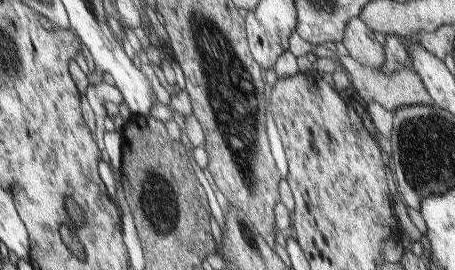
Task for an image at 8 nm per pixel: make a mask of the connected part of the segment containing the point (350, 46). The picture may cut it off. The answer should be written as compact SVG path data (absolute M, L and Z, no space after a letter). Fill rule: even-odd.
M359 17L350 18L346 22L344 34L342 34L342 44L352 60L368 66L370 70L382 71L384 50Z

